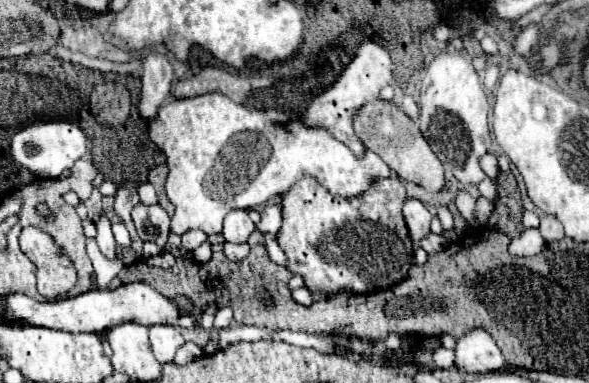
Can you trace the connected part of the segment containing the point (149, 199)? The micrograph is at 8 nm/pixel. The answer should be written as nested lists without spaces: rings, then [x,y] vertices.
[[[151,183],[139,185],[139,199],[141,199],[143,205],[155,205],[157,203],[157,193],[155,193]]]

